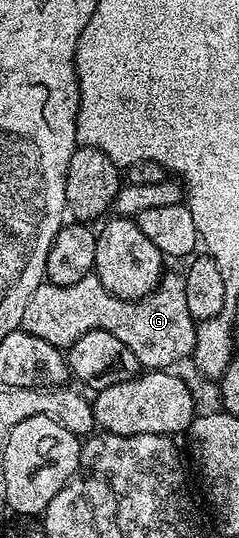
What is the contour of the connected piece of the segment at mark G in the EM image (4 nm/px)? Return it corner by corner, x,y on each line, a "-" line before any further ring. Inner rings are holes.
95,272
88,274
78,284
59,286
45,281
38,288
34,288
34,296
26,303
26,312
22,312
20,329
30,332
30,336
38,336
38,340
46,340
50,344
67,348
78,340
78,336
86,336
91,330
110,332
110,336
118,336
134,356
138,356
141,367
145,371
168,370
175,362
191,359
195,348
197,321
190,316
190,307
186,305
186,280
183,273
165,273
159,284
145,298
130,299
114,296
104,287
102,280

